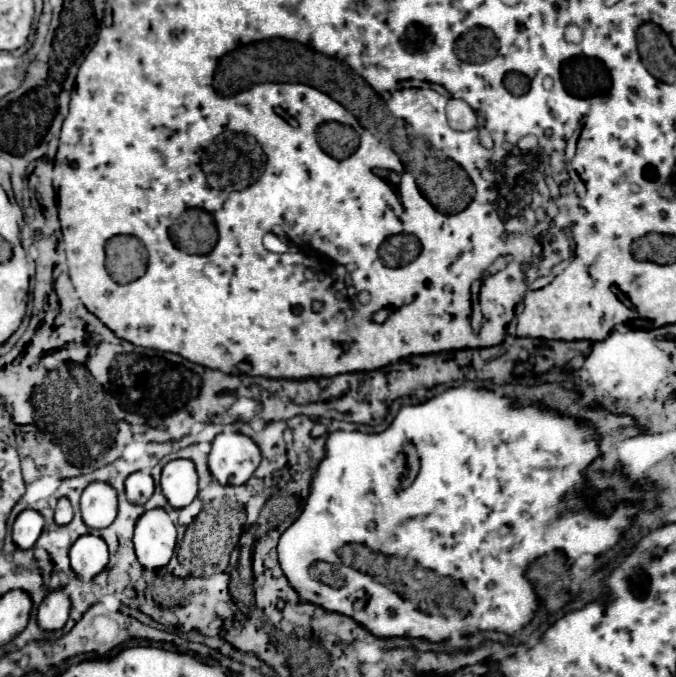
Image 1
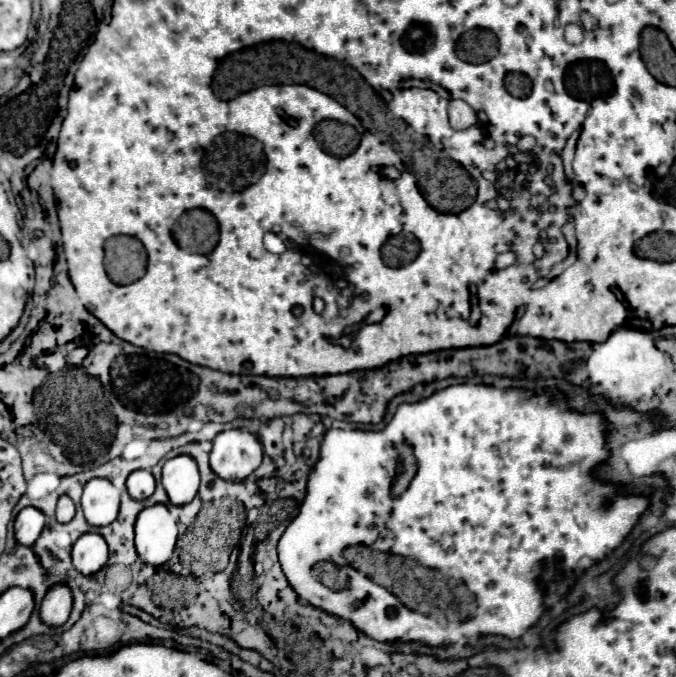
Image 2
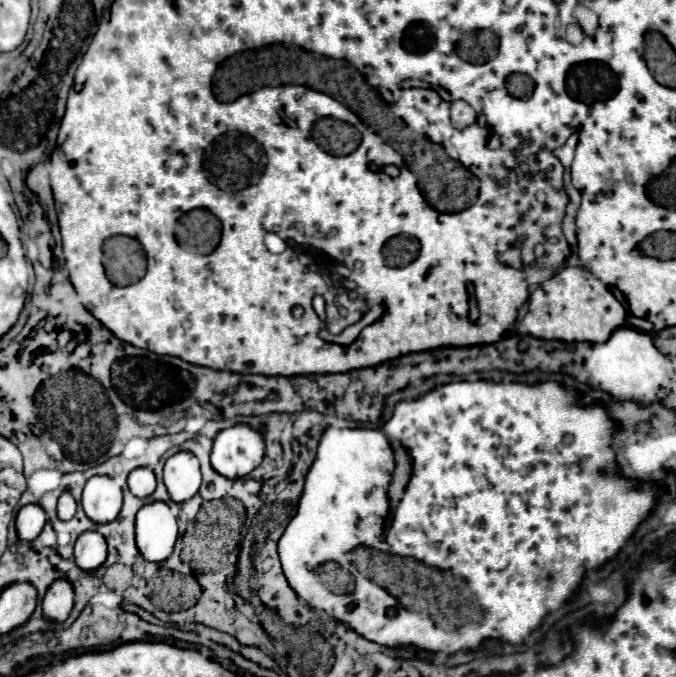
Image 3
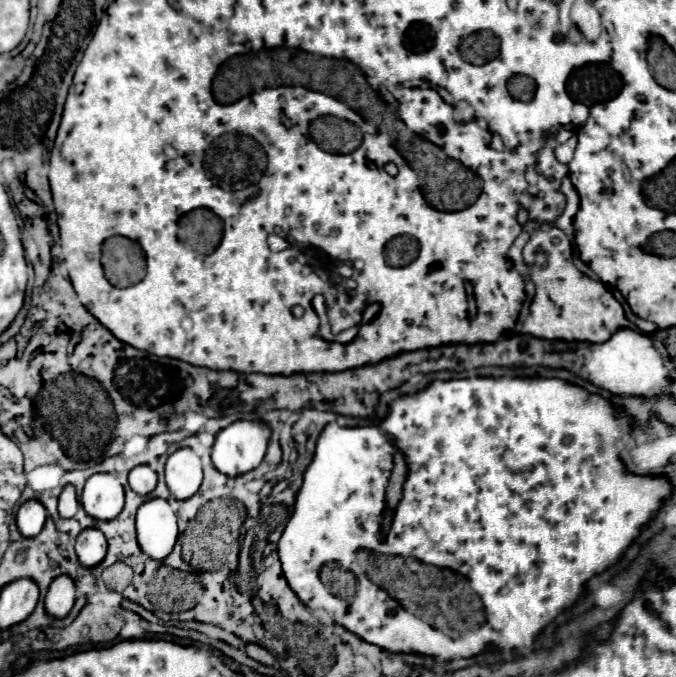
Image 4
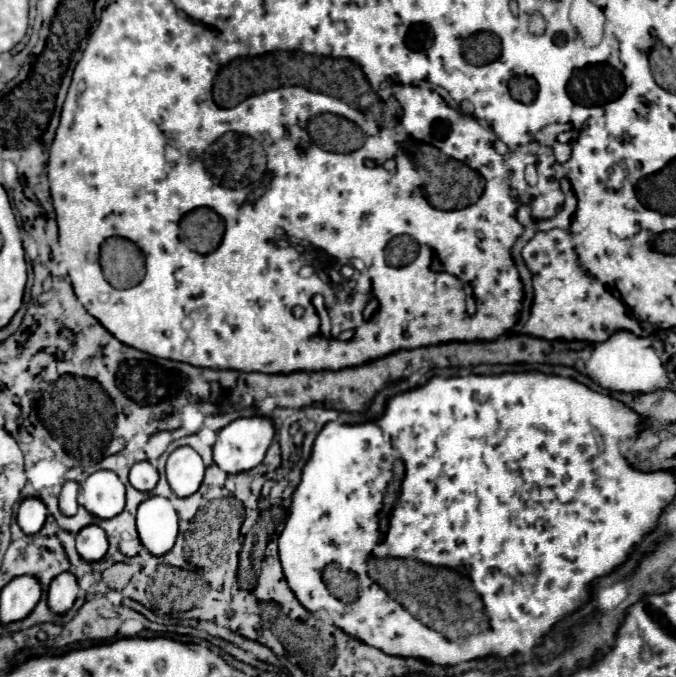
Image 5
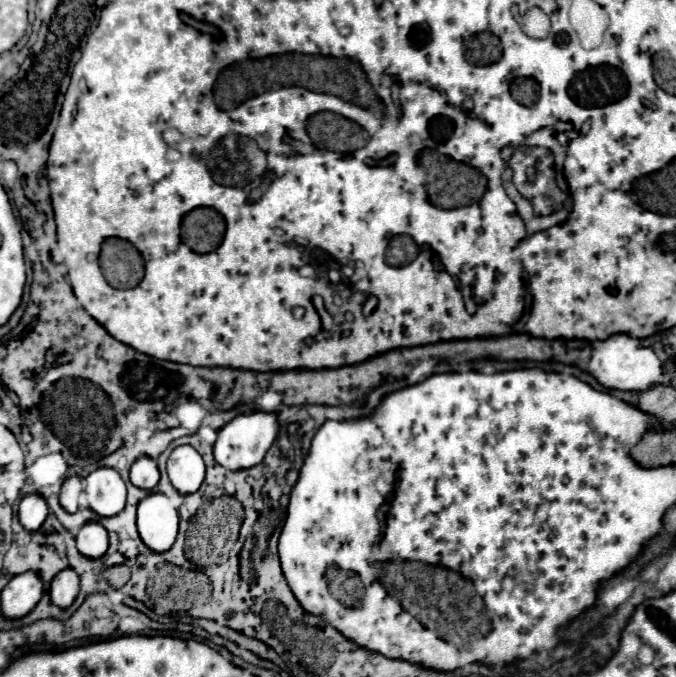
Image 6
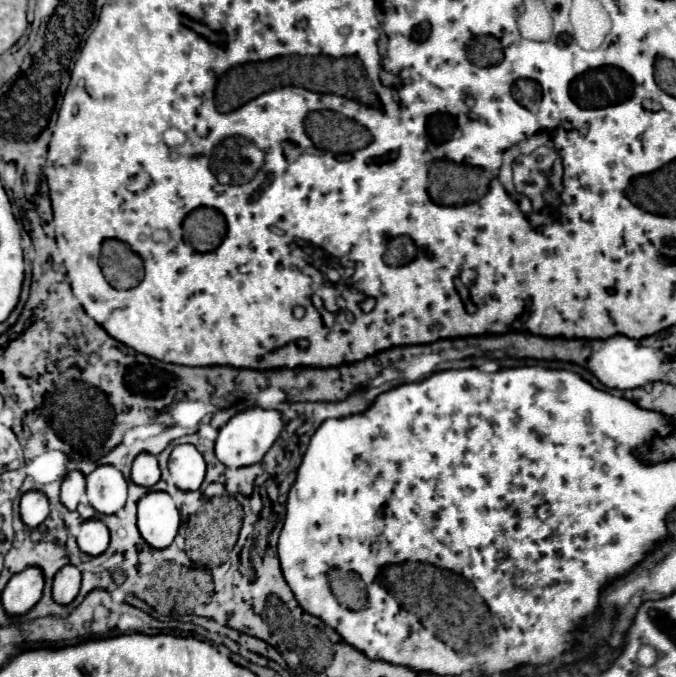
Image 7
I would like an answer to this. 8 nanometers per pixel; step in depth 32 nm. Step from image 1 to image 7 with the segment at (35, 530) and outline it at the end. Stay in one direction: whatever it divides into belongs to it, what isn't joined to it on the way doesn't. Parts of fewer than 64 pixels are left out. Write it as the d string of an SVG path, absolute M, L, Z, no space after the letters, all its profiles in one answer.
M32 490L32 492L22 494L20 518L26 526L30 526L30 528L40 526L46 520L48 514L50 514L50 504L48 504L48 498L42 492Z

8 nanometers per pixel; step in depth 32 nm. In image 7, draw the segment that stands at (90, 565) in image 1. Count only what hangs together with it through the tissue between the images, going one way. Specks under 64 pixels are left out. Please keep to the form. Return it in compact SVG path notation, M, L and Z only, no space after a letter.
M86 520L76 532L78 548L88 556L104 554L108 548L108 540L110 540L110 532L106 524L102 524L100 520Z

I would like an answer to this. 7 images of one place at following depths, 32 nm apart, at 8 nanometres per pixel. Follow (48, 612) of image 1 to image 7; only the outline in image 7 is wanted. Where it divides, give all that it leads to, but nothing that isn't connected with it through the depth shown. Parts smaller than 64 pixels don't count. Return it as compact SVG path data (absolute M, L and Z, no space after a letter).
M72 564L64 566L52 582L52 598L58 604L70 604L80 590L80 572L72 568Z

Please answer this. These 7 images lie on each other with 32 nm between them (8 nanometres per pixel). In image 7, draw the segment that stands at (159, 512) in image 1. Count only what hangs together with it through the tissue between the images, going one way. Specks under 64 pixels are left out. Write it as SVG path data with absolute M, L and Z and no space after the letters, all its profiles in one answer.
M148 492L138 502L138 530L156 550L168 548L178 532L180 512L166 492Z

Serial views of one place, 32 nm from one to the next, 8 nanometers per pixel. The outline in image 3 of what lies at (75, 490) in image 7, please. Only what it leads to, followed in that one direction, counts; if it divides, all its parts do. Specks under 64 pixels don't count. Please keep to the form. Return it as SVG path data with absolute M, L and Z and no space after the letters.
M62 492L58 500L58 518L60 520L70 520L76 514L76 502L72 500L70 492Z

